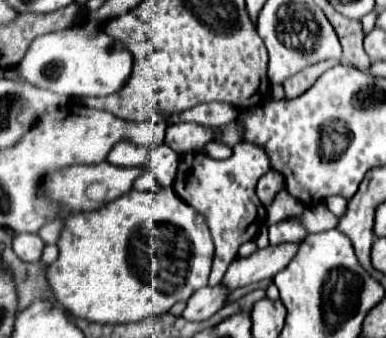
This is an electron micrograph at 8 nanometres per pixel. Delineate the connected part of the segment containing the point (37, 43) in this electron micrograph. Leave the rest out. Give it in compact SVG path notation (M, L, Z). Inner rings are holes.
M76 24L73 27L38 36L20 62L20 74L32 86L52 90L64 96L108 96L122 88L132 70L130 52L106 36L94 24Z

